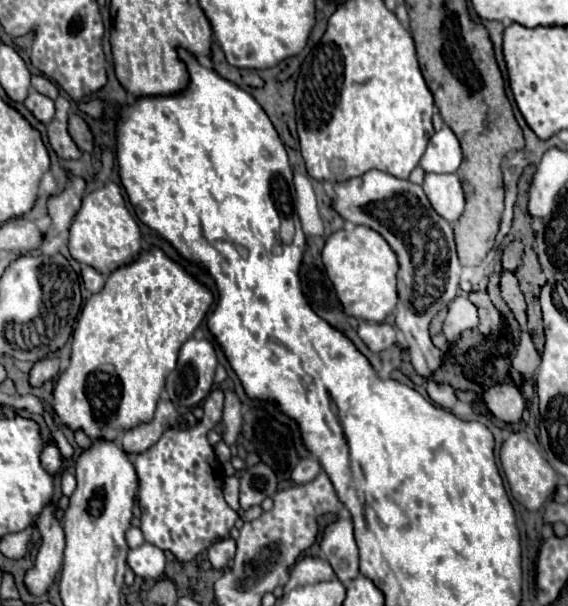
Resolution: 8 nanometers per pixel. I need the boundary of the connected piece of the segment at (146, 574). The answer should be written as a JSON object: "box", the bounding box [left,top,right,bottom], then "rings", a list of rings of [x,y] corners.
{"box":[127,542,165,580],"rings":[[[145,542],[127,552],[127,566],[139,578],[157,580],[165,572],[165,554],[163,554],[163,550]]]}

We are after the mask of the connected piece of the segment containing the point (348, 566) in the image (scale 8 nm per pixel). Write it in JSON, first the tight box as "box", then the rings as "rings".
{"box":[321,520,359,582],"rings":[[[337,520],[325,534],[321,550],[341,582],[359,576],[359,550],[349,520]]]}

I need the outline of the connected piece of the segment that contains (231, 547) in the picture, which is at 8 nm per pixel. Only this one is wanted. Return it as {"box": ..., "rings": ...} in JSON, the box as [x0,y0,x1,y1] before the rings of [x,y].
{"box":[209,538,235,568],"rings":[[[225,538],[215,542],[209,548],[209,560],[213,564],[213,568],[223,568],[227,566],[227,562],[235,556],[235,540],[233,538]]]}

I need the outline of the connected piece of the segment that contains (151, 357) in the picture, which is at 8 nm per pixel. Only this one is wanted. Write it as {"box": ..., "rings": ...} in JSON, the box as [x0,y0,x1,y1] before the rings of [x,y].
{"box":[51,250,213,442],"rings":[[[161,250],[143,252],[133,264],[115,270],[107,278],[105,288],[93,294],[81,310],[81,318],[73,332],[71,364],[61,372],[53,388],[51,408],[55,420],[61,420],[61,426],[67,426],[71,432],[83,430],[91,440],[107,442],[117,442],[117,430],[123,432],[151,422],[165,388],[165,378],[177,364],[181,344],[189,340],[213,303],[213,294]]]}

